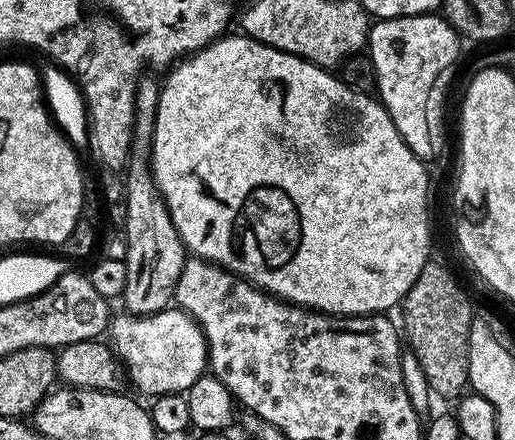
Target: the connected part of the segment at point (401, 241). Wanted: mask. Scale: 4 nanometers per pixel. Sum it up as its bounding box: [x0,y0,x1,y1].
[150,32,432,316]

